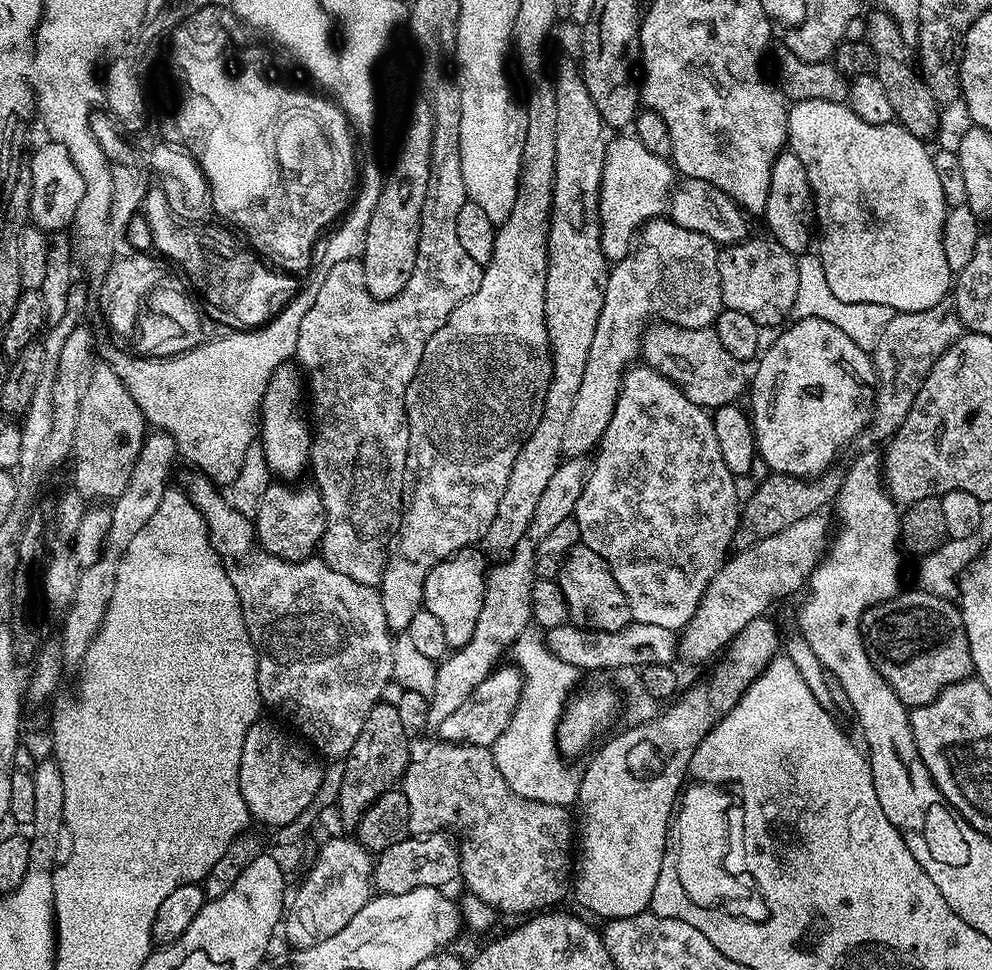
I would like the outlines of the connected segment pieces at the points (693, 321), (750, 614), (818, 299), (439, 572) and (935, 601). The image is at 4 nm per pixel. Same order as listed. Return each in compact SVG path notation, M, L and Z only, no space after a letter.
M657 218L641 227L638 243L628 256L611 265L606 294L602 298L602 314L598 314L598 327L594 330L594 342L590 346L590 358L586 358L586 370L574 398L574 410L570 410L570 422L566 422L566 438L562 438L565 457L583 457L583 452L591 453L599 444L614 414L624 373L633 367L635 360L632 359L641 355L642 341L649 322L677 324L683 328L710 328L715 325L718 314L725 309L718 278L719 257L720 248L713 240L706 238L706 234L678 226L671 218Z
M815 512L798 522L794 526L786 526L786 530L778 530L778 534L761 536L749 548L744 548L740 553L729 555L724 564L714 574L710 586L702 594L698 602L698 610L678 636L678 656L682 661L689 660L692 664L700 664L703 660L711 658L715 652L721 653L734 639L741 630L750 622L761 619L764 612L771 606L772 600L778 600L782 596L792 596L796 591L801 591L805 587L802 583L802 576L812 577L812 571L820 563L822 553L830 540L830 528L828 532L828 520L824 514Z
M809 250L796 256L798 266L798 294L794 298L791 315L797 320L802 318L822 318L826 322L834 322L850 342L854 342L863 352L871 353L873 346L878 342L882 330L890 323L894 315L890 306L882 306L878 302L842 302L830 290L830 282L826 282L826 274L822 270L822 262L815 251Z
M469 546L438 562L430 570L430 574L426 574L423 607L428 608L434 618L438 618L442 630L446 633L449 649L460 649L463 644L470 642L470 636L474 634L478 610L482 610L484 597L486 564L484 568L483 555L485 556L485 553L479 547Z
M915 591L897 592L894 598L867 608L860 620L860 637L864 639L864 649L870 662L874 662L878 674L886 678L890 690L898 694L900 701L909 710L926 706L926 702L934 702L934 698L938 698L942 690L969 679L974 672L970 658L970 642L966 638L966 626L962 622L959 607L951 600L938 598L938 594Z

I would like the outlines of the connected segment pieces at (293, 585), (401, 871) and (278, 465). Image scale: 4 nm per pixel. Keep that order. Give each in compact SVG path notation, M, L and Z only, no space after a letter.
M196 474L196 477L193 478L190 497L197 512L202 514L204 524L208 528L208 534L212 538L212 548L218 554L218 558L226 570L226 578L230 578L230 586L234 586L234 594L238 594L238 602L242 606L242 618L246 622L246 630L250 634L250 642L254 646L256 657L258 658L258 690L260 691L263 707L267 711L269 708L270 711L277 712L281 716L279 719L285 725L293 724L297 728L295 731L309 745L316 744L317 749L315 748L315 751L321 757L347 757L349 750L354 746L354 738L358 738L358 733L362 730L362 722L366 722L366 714L370 714L370 710L374 705L381 703L383 696L380 695L387 690L388 684L391 685L393 683L394 633L388 628L386 612L382 610L382 598L379 591L376 588L366 586L362 582L354 582L354 578L346 578L346 574L338 574L338 570L334 570L322 558L283 560L274 554L270 554L261 546L259 538L256 537L255 523L249 517L237 512L232 507L229 497L203 474Z
M432 832L429 836L412 836L407 840L398 842L398 846L390 846L390 850L379 853L375 857L372 869L374 888L380 894L406 894L410 890L419 888L443 889L444 884L454 881L460 875L460 850L455 843L447 840L444 832Z
M295 363L279 365L260 403L258 413L258 440L264 446L266 462L271 475L284 480L305 475L312 459L312 433L309 417L300 409L300 403L306 400L306 384L302 372Z

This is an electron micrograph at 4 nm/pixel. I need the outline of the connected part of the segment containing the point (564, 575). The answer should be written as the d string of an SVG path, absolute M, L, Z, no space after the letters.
M579 543L570 549L562 562L558 583L566 598L568 619L576 627L585 628L587 632L613 632L633 623L622 586L614 582L610 566L594 550L590 550L590 546Z

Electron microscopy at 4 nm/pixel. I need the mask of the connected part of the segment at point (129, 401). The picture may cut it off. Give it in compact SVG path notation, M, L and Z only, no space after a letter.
M108 362L97 363L93 367L92 373L88 375L88 389L80 395L80 402L76 405L76 409L78 410L78 426L74 430L74 446L71 454L74 464L76 460L74 487L89 501L111 502L122 494L122 490L126 490L130 482L130 474L134 470L136 459L144 445L146 435L144 415L138 408L138 402L134 402L134 398L130 396L130 390L126 390L122 378L118 378L118 374Z

